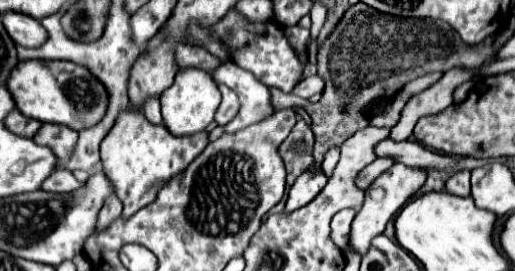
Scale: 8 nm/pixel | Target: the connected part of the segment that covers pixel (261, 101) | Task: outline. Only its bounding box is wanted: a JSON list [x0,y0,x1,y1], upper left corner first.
[211,60,273,134]

